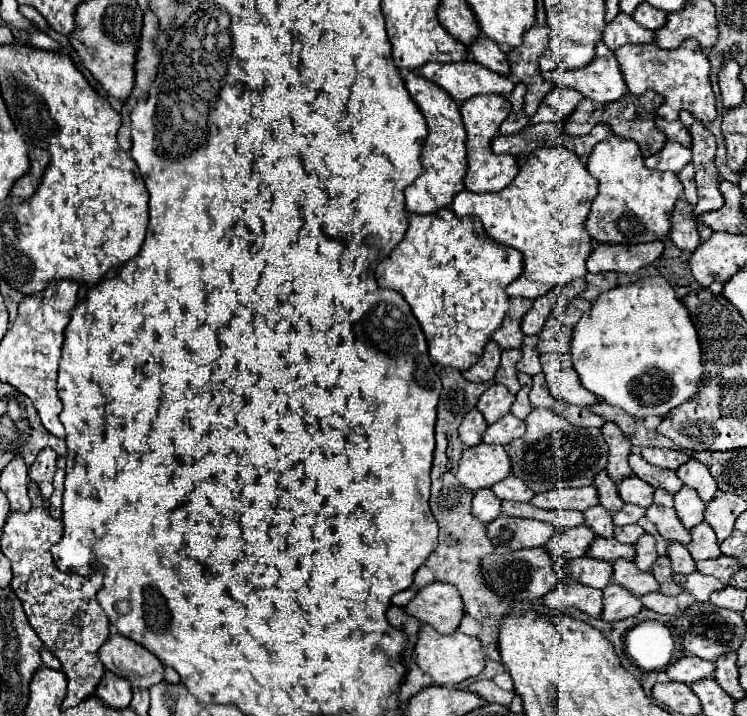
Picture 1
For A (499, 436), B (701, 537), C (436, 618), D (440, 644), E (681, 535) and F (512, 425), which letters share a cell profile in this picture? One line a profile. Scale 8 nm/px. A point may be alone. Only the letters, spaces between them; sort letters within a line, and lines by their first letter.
A F
B
C
D
E

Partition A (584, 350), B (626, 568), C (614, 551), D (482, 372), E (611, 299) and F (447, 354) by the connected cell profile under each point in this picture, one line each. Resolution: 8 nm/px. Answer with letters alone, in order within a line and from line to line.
A E
B
C
D
F

